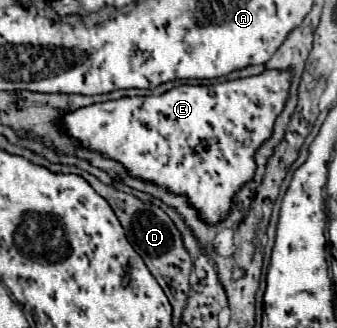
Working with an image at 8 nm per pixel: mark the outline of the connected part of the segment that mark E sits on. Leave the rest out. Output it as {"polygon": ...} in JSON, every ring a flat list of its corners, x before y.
{"polygon":[[267,69,259,75,231,81,235,83,231,87,227,83,229,81,217,85,181,85,155,97,121,97,115,101,93,103,63,113,61,131,75,139,83,149,97,151,103,157,121,163,131,177,187,197,203,223,217,225,229,217,233,197,255,175,255,153,271,137,275,119,285,107,291,87,291,69]]}

